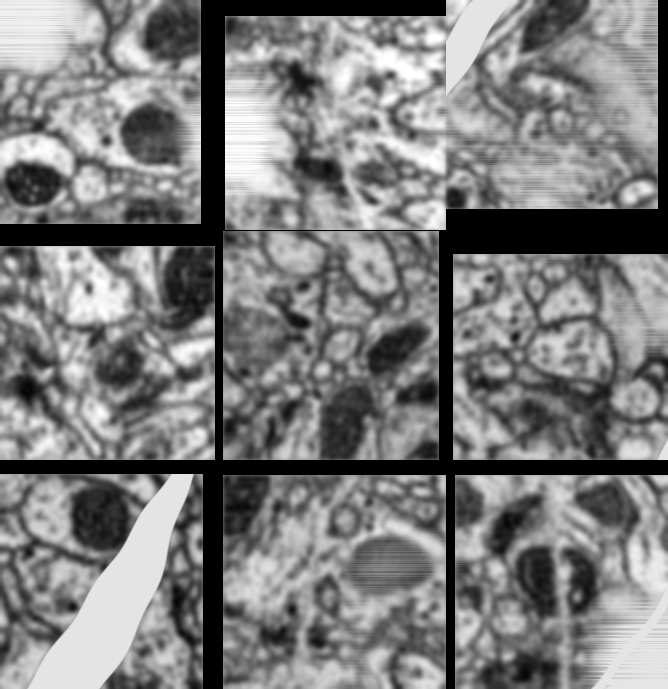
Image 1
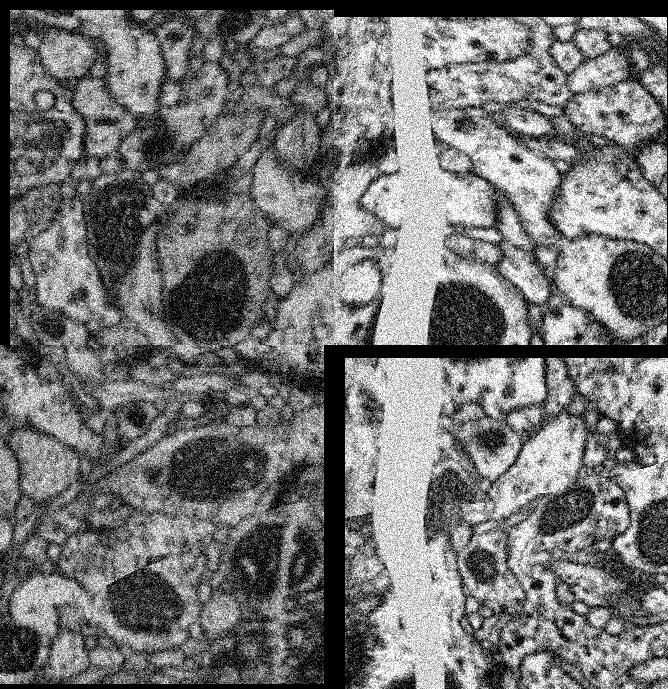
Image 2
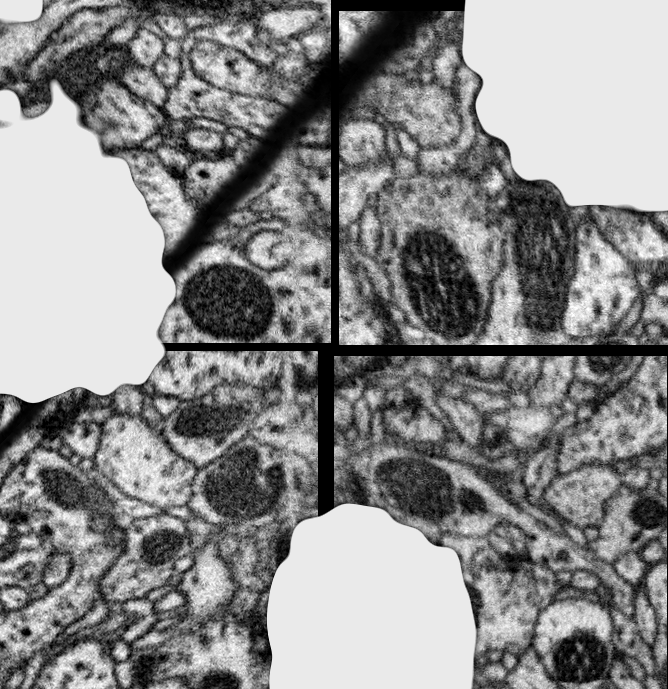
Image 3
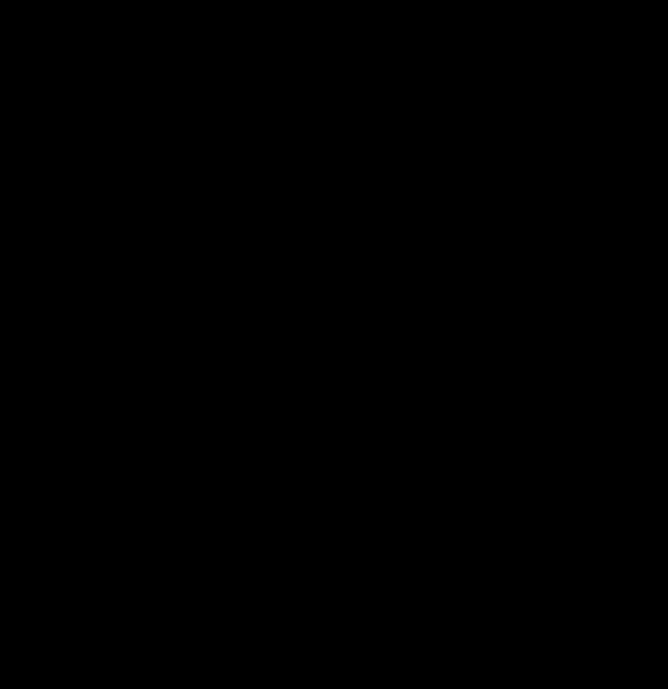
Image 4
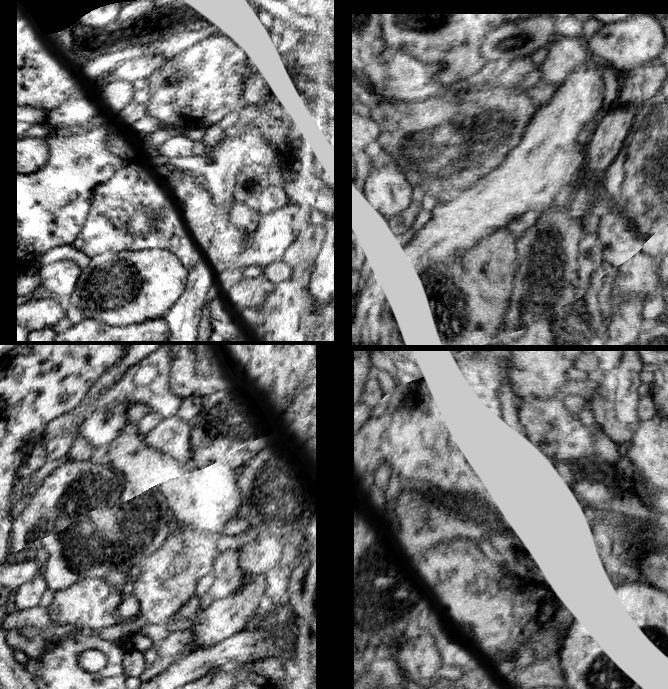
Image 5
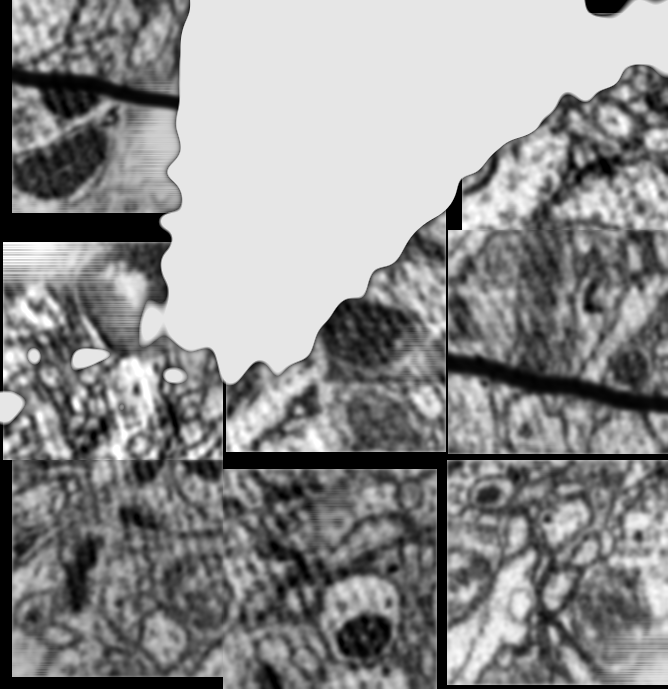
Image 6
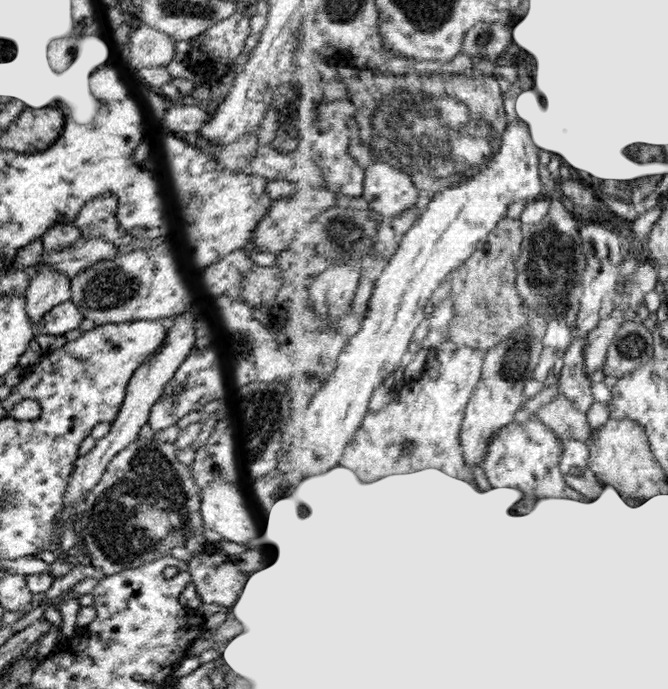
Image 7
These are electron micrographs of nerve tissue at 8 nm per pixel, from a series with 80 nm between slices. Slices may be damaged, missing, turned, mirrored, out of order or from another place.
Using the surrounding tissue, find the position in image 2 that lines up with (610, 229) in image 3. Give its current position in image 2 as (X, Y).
(50, 213)

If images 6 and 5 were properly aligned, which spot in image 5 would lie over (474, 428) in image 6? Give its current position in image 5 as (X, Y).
(447, 469)

